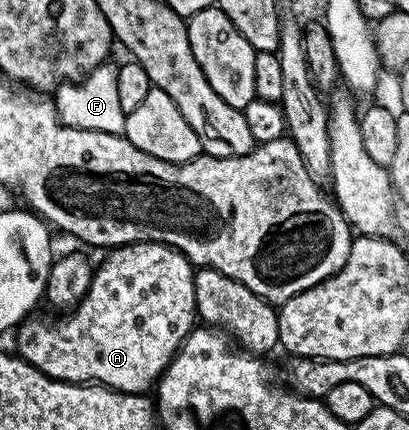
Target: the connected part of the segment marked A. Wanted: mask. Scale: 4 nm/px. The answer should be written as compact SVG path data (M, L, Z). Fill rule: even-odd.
M127 243L124 247L116 247L106 252L107 260L94 268L91 276L91 284L85 293L85 297L70 313L63 313L60 319L35 319L28 318L19 324L18 358L23 359L29 365L33 365L41 373L45 373L51 379L60 379L66 383L89 383L101 387L111 387L114 391L124 391L130 395L141 395L151 390L158 384L164 369L170 365L171 358L179 351L179 346L187 340L187 335L197 323L197 314L194 301L194 277L196 268L192 267L188 259L180 251L174 251L172 247L166 247L164 243Z

